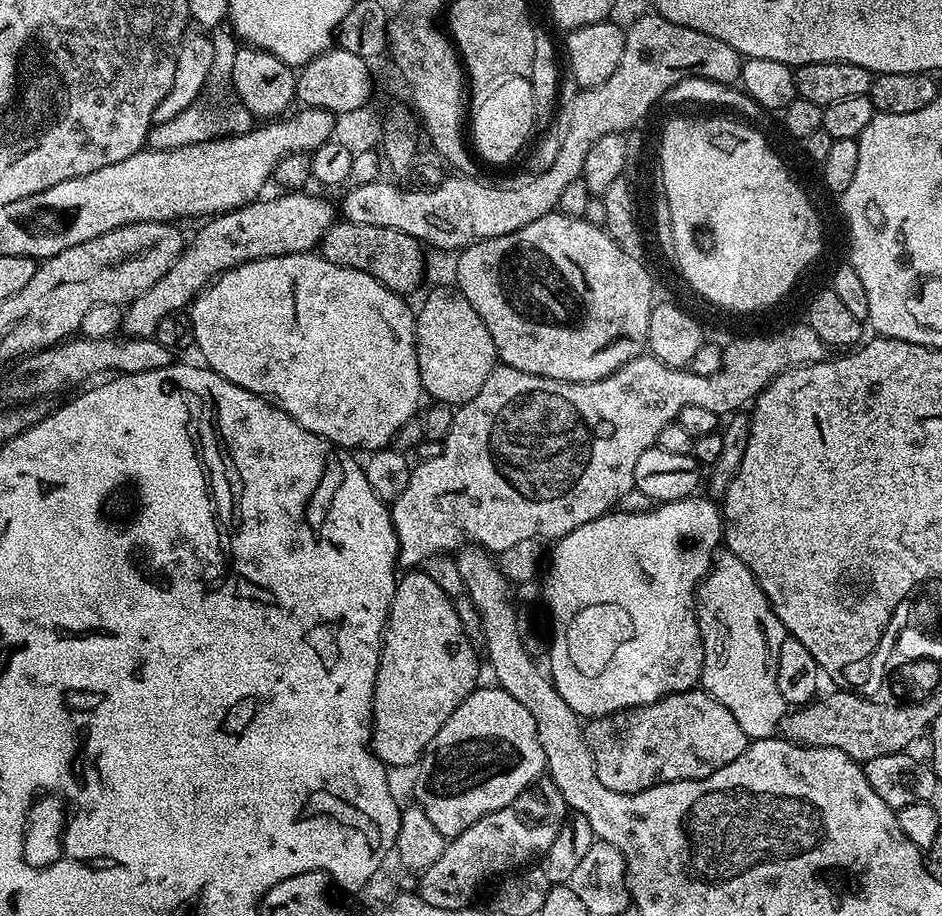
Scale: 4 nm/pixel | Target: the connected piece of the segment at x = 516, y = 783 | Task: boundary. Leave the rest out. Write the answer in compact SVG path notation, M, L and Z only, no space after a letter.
M498 686L491 687L477 687L461 702L458 710L446 718L442 730L434 734L415 769L415 803L426 814L426 818L430 818L438 834L445 838L462 834L462 830L470 830L478 818L486 818L486 814L494 814L494 810L510 806L518 794L525 792L546 772L542 742L538 742L538 730L534 726L534 718L530 718L530 710L526 710L518 698L510 698L506 690Z

